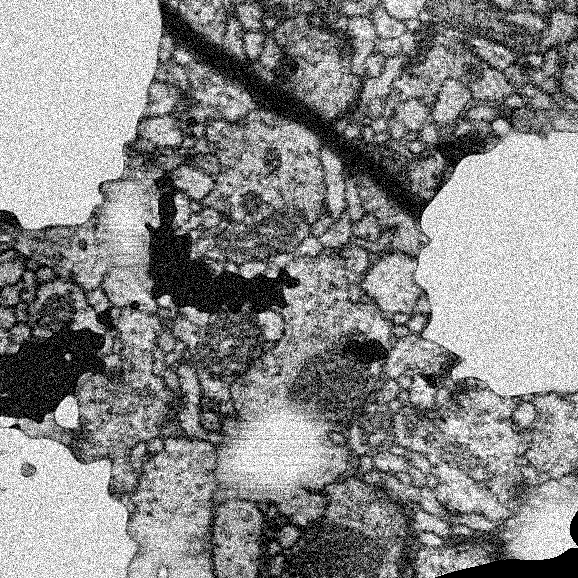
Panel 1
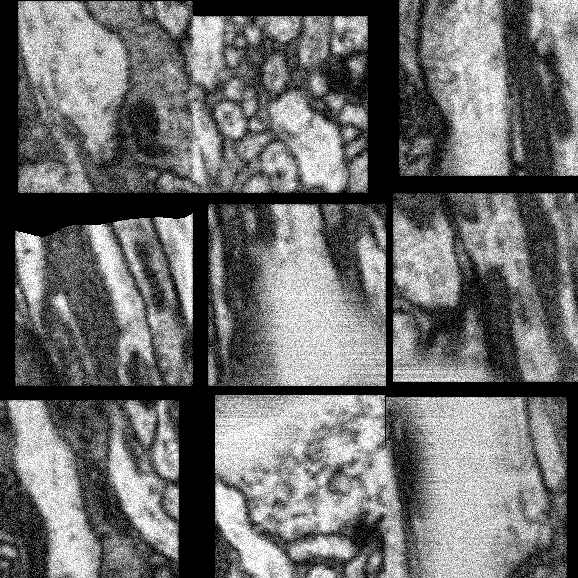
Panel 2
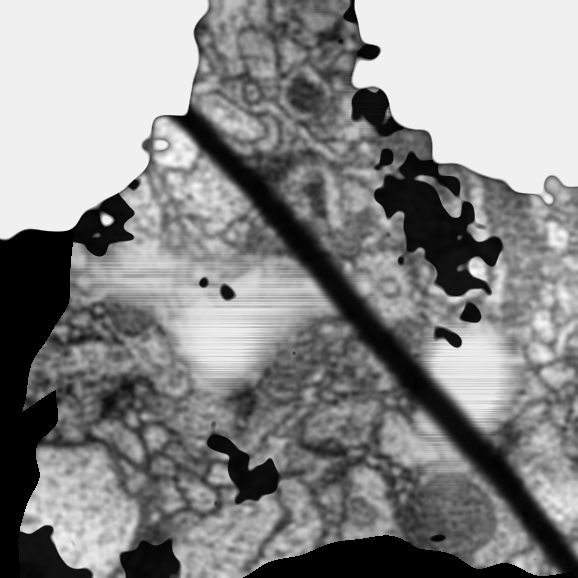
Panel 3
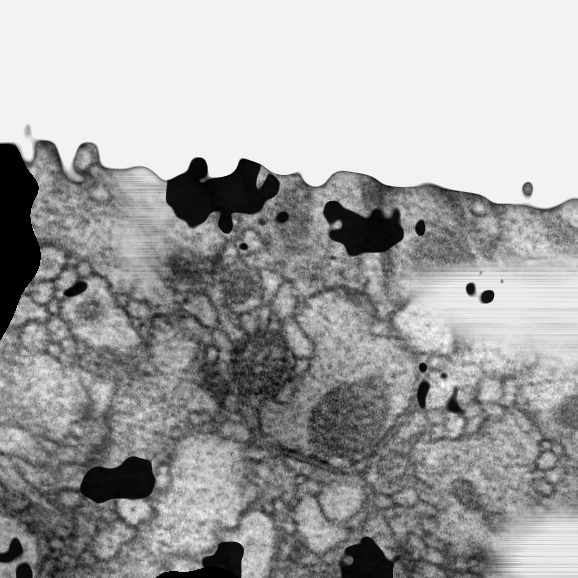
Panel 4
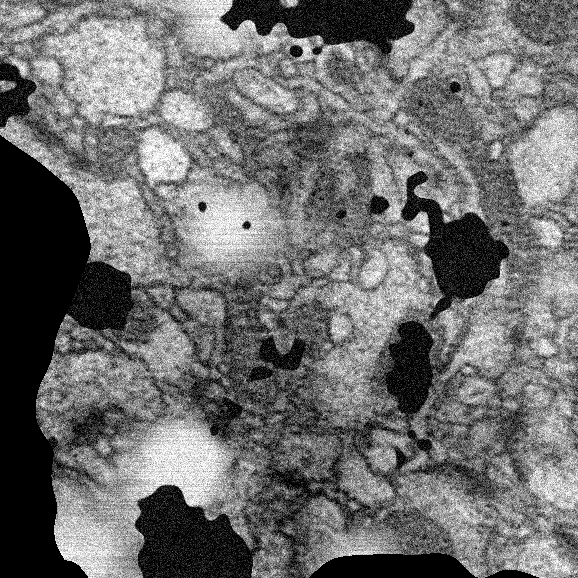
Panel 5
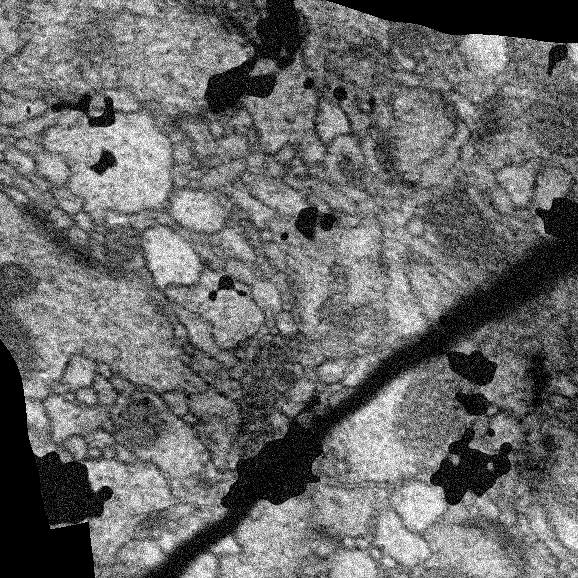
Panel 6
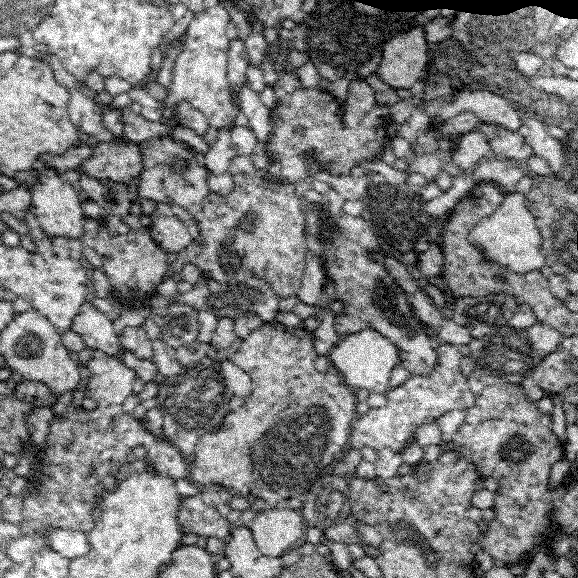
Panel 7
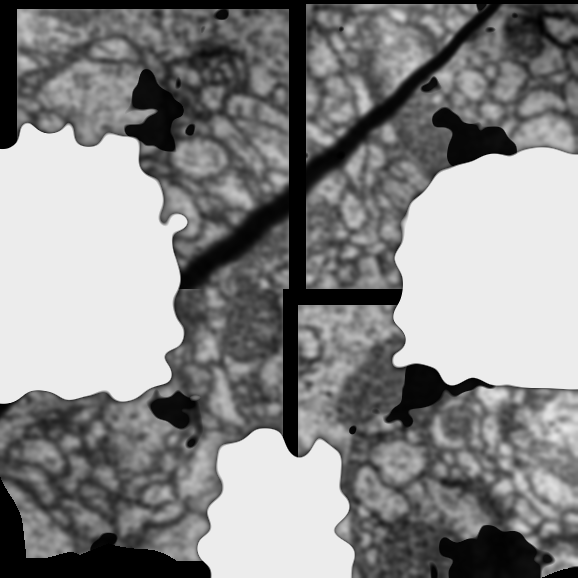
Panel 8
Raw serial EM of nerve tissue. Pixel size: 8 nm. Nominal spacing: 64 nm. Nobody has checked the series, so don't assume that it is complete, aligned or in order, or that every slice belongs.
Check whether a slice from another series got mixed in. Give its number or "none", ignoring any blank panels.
2

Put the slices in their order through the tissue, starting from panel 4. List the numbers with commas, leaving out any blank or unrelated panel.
4, 7, 1, 8, 6, 5, 3

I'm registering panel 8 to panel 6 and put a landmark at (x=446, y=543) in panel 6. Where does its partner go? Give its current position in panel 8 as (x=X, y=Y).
(x=426, y=498)

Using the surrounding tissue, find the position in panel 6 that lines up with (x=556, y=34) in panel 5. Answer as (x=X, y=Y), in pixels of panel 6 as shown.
(x=574, y=146)

